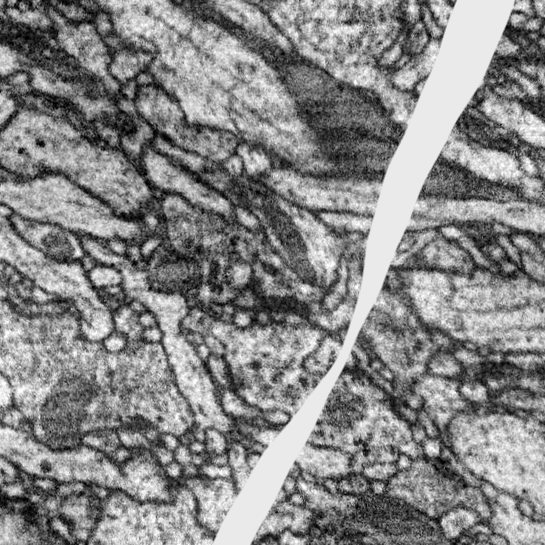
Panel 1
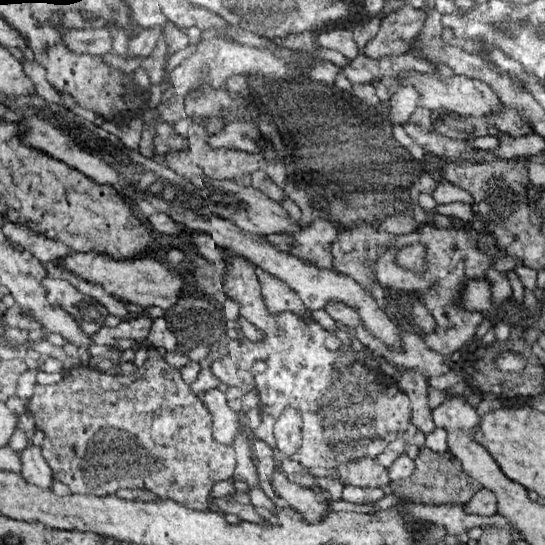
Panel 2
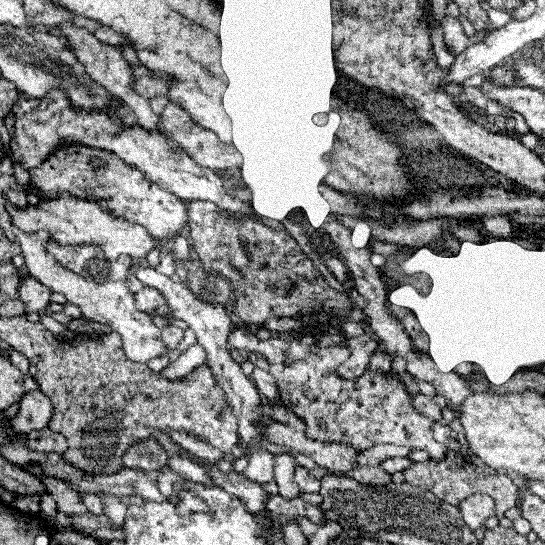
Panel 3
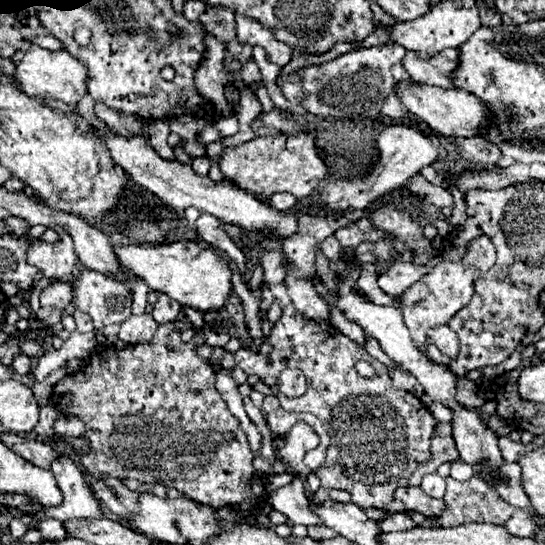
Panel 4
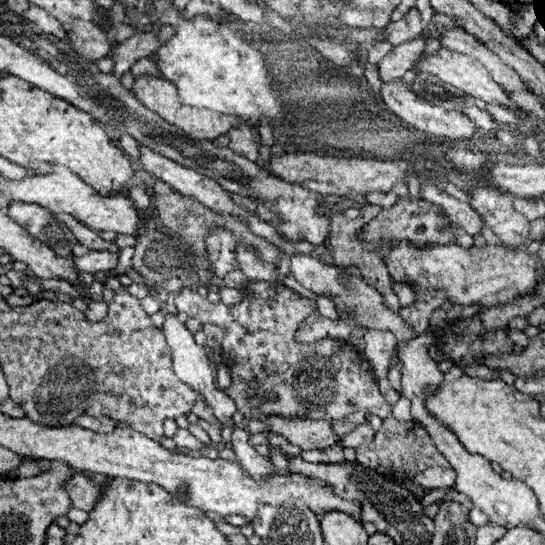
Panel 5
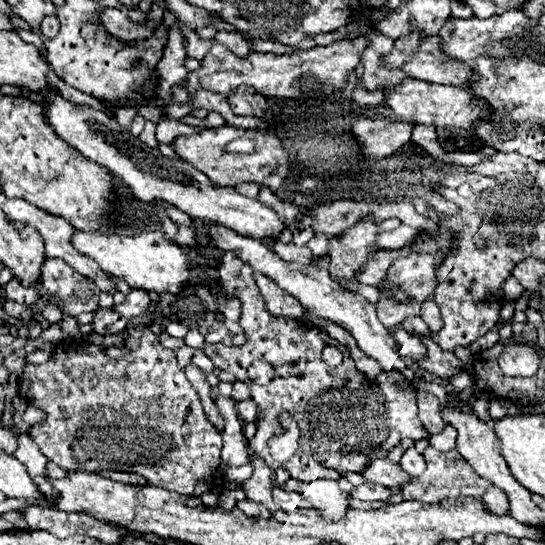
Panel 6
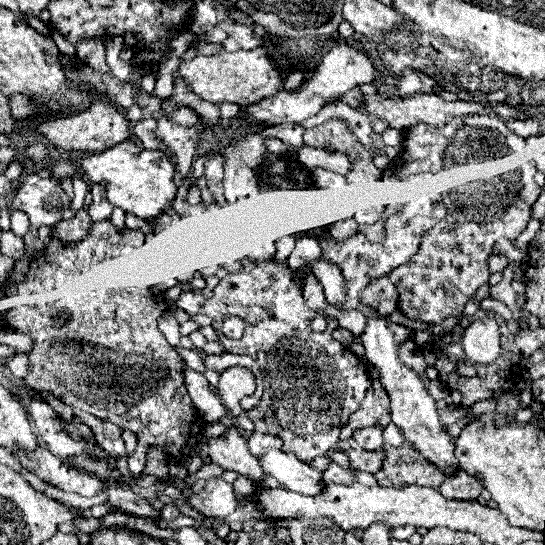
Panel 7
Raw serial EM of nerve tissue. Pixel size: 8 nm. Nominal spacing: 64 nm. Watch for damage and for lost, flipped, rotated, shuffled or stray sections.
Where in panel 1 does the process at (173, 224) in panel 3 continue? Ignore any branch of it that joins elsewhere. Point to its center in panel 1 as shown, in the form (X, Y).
(33, 144)

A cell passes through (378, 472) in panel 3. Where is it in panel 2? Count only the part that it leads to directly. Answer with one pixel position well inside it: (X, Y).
(352, 494)

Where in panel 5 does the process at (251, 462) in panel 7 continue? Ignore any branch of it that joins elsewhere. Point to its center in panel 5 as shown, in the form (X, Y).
(191, 364)

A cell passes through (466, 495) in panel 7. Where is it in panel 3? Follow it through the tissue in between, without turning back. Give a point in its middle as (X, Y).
(479, 507)

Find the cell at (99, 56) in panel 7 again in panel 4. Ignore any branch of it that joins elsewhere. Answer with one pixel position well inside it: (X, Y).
(126, 125)

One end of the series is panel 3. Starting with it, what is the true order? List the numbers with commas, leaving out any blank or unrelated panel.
3, 1, 5, 2, 6, 4, 7

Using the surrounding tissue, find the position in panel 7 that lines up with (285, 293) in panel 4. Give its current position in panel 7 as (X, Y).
(219, 196)

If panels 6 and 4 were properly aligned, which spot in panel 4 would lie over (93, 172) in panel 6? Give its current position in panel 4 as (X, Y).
(124, 182)

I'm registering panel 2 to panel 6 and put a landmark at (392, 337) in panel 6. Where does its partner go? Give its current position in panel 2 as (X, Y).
(393, 323)

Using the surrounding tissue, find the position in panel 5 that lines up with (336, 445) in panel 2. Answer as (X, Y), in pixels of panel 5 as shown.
(301, 409)

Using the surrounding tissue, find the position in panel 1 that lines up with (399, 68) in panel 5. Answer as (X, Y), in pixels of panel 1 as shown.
(406, 89)

